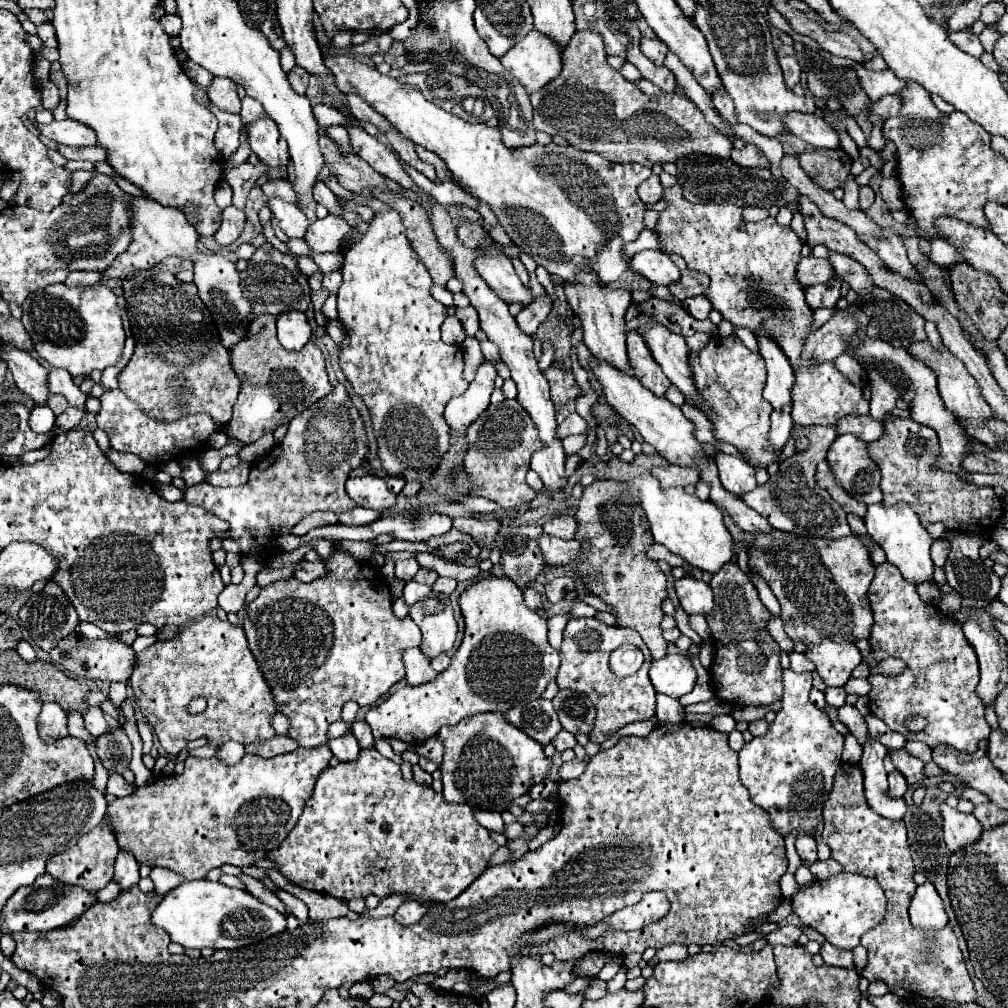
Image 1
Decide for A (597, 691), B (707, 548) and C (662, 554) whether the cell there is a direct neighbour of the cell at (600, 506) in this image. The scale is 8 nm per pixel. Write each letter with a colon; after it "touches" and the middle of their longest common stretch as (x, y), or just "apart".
A: touches (640, 638)
B: touches (642, 508)
C: touches (648, 555)

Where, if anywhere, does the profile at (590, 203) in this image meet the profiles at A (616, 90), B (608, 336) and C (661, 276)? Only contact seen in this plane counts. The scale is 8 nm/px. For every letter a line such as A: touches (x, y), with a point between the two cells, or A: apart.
A: touches (606, 159)
B: touches (598, 281)
C: touches (640, 274)

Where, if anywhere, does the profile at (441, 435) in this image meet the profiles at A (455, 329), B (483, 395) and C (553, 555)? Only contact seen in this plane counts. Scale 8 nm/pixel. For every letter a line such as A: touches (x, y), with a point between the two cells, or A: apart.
A: touches (442, 339)
B: touches (446, 405)
C: apart

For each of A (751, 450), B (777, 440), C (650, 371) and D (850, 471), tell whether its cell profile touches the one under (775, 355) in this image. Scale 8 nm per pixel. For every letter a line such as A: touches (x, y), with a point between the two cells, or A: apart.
A: touches (765, 382)
B: touches (782, 407)
C: apart
D: apart

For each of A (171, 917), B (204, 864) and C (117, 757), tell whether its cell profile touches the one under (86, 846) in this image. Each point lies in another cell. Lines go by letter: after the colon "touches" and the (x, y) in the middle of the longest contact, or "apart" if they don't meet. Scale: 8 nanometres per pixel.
A: apart
B: touches (116, 840)
C: apart

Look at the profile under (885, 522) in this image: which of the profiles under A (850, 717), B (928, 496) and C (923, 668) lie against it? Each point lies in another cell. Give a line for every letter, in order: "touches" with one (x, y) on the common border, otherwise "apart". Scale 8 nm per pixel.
A: apart
B: touches (911, 511)
C: touches (901, 574)

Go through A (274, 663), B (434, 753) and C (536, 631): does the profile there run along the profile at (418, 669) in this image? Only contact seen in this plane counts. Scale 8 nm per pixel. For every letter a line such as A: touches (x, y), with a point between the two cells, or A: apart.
A: touches (403, 660)
B: apart
C: touches (424, 683)

